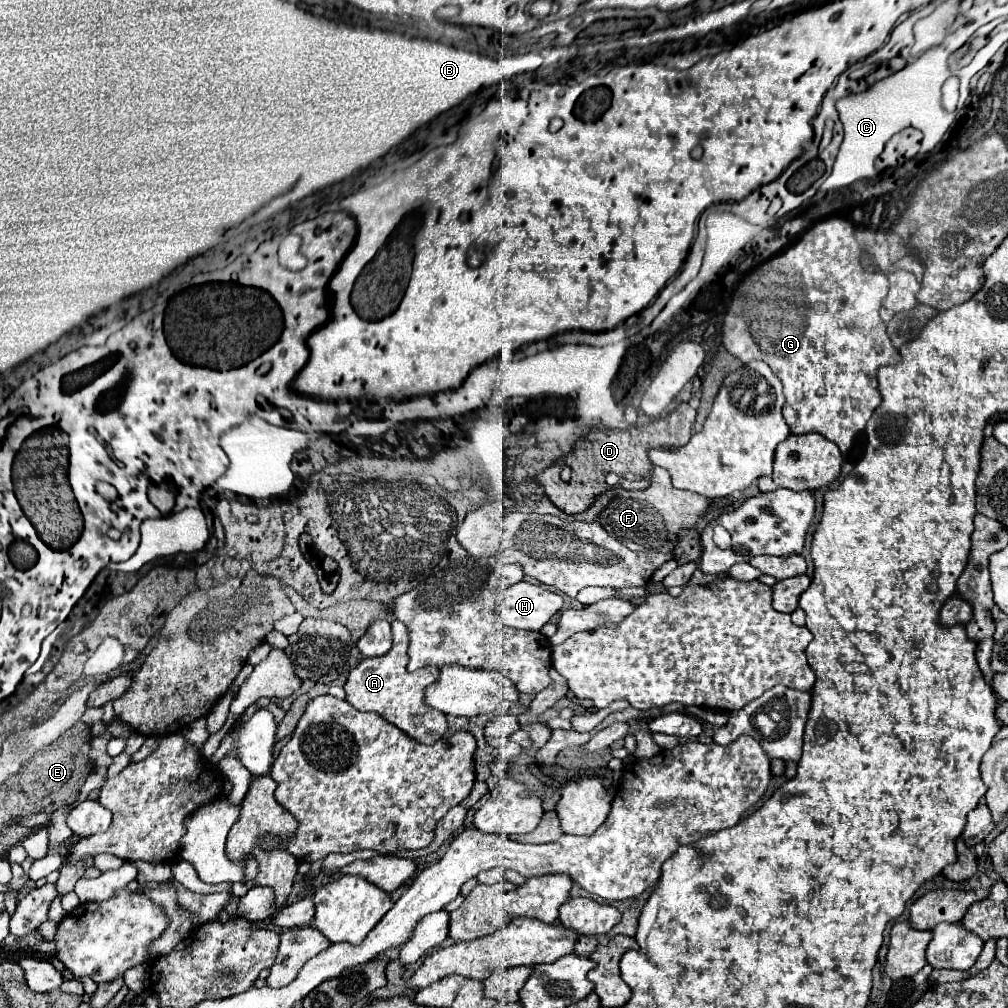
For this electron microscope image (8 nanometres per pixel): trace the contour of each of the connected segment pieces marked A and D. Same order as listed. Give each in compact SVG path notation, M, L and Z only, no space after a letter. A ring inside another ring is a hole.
M393 621L393 647L389 649L387 655L381 657L369 657L363 659L355 669L351 669L349 679L345 683L345 701L357 707L359 711L375 711L395 727L399 727L405 735L411 739L431 745L439 741L447 733L447 721L441 711L435 711L433 707L427 707L423 695L425 689L435 683L439 677L439 671L429 667L429 669L419 669L415 673L407 671L407 647L409 647L409 631L405 623Z
M681 403L673 413L669 413L663 419L655 419L643 429L603 429L603 431L591 431L585 439L575 443L575 449L555 461L549 469L537 475L537 481L543 485L545 495L553 501L555 507L559 507L567 515L577 515L581 511L587 511L595 497L605 493L609 487L605 483L607 473L615 473L619 477L619 487L623 489L647 489L651 479L651 465L647 463L647 451L649 449L679 449L689 443L691 429L695 423L695 409L689 403ZM567 465L571 469L571 481L563 483L559 473Z

